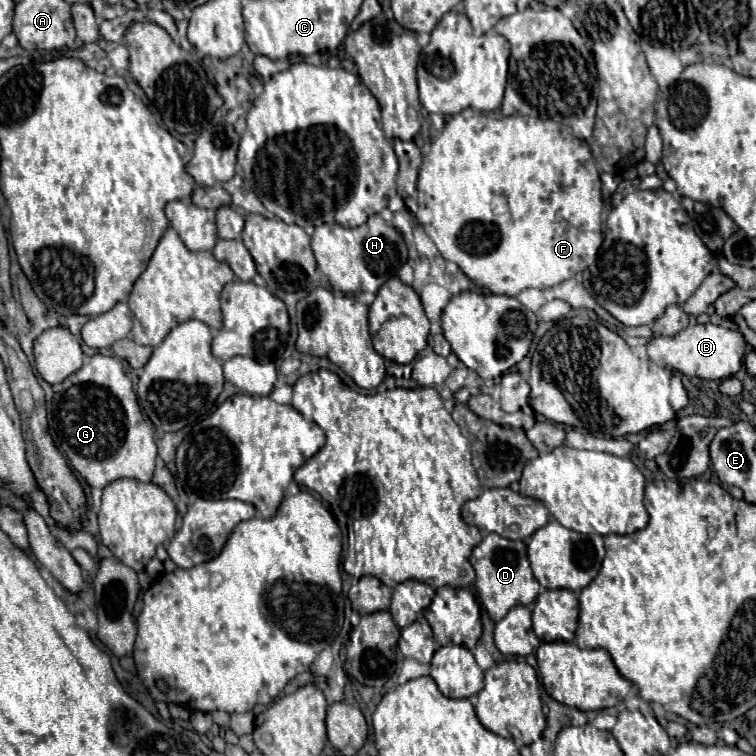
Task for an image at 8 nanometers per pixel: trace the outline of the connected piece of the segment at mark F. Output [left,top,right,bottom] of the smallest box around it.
[416,108,602,296]

